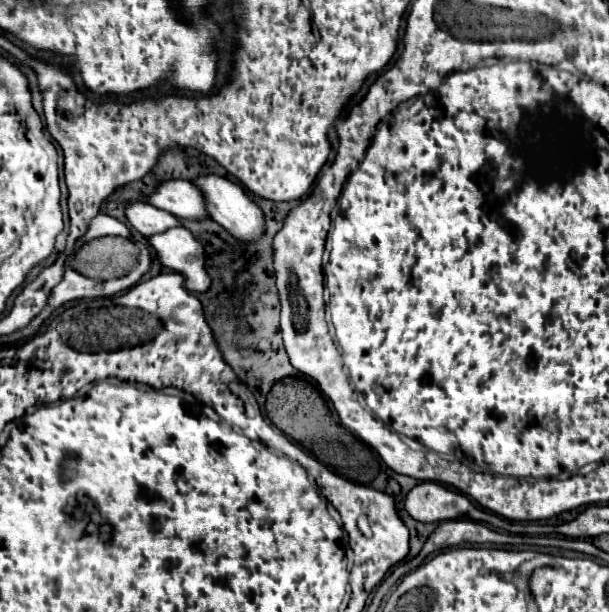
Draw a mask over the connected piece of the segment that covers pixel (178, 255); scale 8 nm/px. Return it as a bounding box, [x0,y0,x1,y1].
[148,227,210,291]

